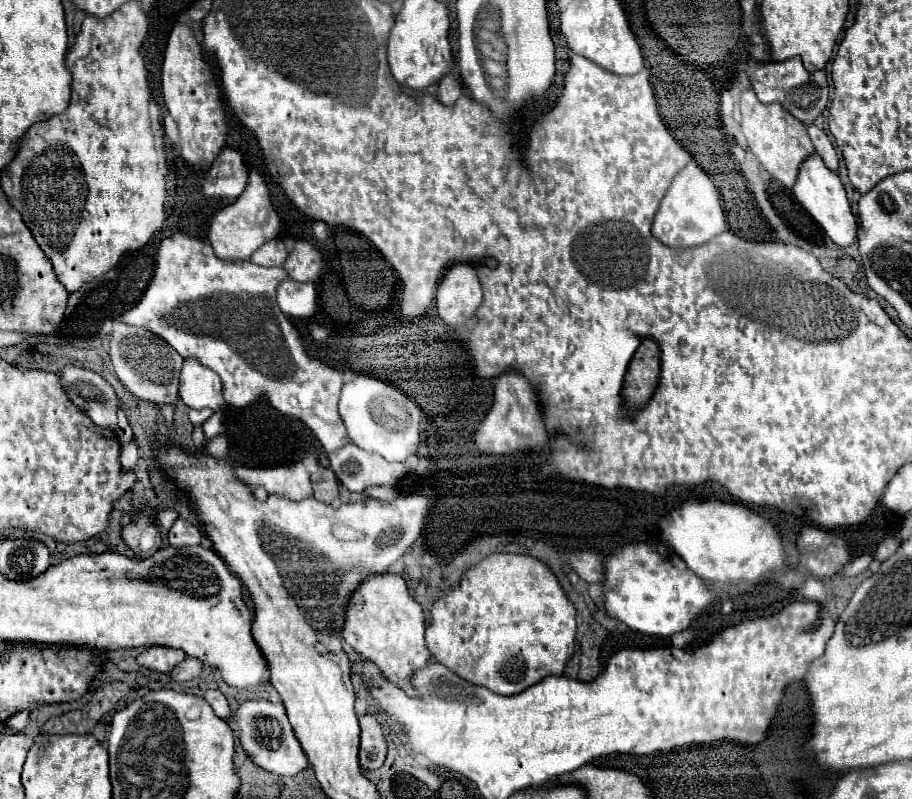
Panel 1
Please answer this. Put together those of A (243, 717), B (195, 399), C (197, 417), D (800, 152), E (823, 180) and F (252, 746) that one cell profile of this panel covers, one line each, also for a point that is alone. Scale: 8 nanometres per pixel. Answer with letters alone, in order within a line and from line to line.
A F
B
C
D
E

